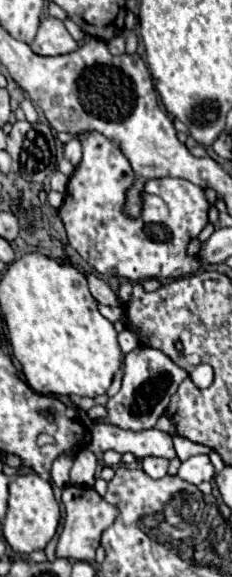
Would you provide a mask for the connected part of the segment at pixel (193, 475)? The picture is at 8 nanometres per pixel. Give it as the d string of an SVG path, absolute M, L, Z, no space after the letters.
M195 455L195 457L187 459L185 463L181 463L177 475L181 479L193 483L193 485L199 485L203 481L213 481L215 469L213 469L213 465L211 465L207 455Z

